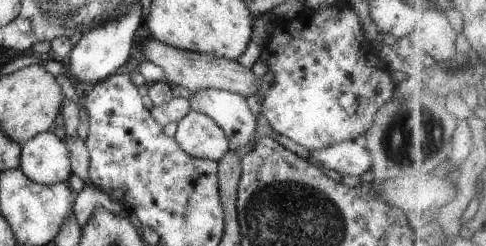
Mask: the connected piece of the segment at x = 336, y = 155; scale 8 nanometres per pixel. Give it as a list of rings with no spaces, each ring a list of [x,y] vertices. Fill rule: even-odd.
[[[344,141],[310,153],[309,160],[324,171],[360,178],[371,169],[373,156],[359,141]]]

